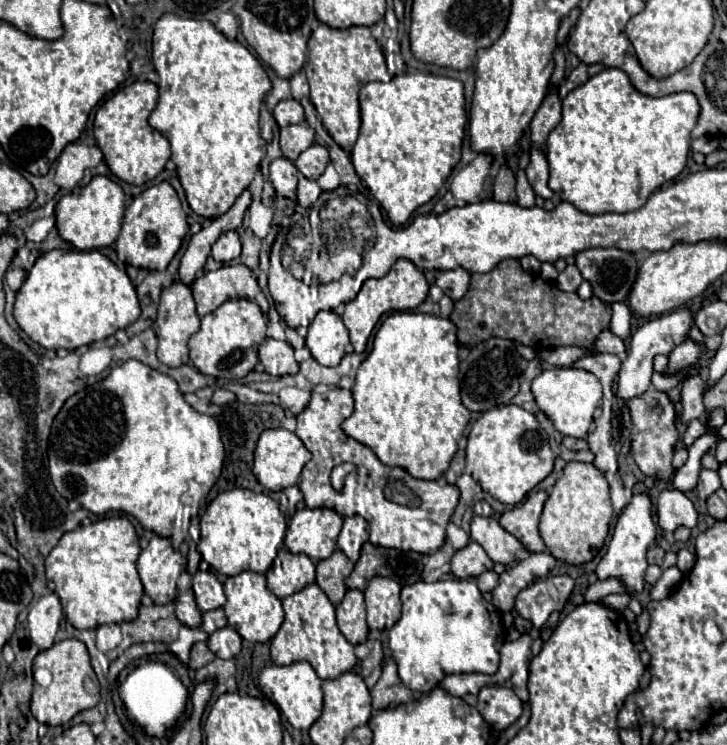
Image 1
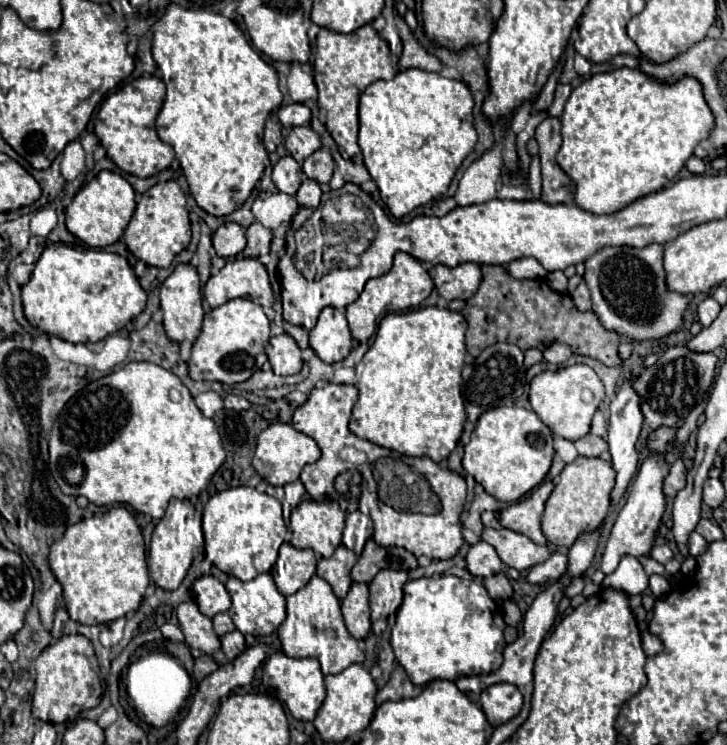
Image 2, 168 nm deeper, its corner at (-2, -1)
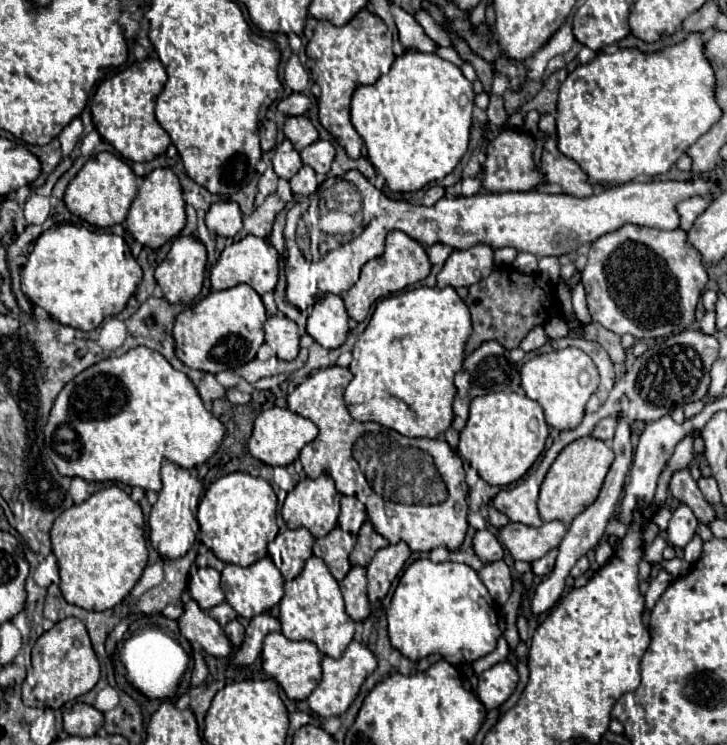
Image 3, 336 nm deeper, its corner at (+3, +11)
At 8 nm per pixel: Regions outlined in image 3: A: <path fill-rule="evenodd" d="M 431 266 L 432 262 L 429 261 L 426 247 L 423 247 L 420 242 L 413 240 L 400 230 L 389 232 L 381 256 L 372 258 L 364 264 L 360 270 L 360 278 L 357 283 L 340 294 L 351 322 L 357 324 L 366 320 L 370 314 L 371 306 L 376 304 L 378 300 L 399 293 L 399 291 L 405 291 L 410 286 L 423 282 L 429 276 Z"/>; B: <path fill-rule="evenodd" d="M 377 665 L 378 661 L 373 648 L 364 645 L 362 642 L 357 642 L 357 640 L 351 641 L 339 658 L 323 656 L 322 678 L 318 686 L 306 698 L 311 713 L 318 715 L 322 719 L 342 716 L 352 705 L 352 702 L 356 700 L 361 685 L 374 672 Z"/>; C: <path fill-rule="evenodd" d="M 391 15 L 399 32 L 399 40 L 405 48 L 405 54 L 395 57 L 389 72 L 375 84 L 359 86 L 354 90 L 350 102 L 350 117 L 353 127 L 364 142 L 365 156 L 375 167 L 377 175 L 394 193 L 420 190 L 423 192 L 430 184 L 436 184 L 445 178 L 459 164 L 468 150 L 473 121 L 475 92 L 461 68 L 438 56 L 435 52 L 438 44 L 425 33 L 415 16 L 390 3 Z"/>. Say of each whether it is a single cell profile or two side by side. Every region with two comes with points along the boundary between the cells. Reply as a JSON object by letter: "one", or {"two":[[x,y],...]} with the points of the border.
{"A":"one","B":"one","C":{"two":[[407,51],[415,50],[434,53]]}}

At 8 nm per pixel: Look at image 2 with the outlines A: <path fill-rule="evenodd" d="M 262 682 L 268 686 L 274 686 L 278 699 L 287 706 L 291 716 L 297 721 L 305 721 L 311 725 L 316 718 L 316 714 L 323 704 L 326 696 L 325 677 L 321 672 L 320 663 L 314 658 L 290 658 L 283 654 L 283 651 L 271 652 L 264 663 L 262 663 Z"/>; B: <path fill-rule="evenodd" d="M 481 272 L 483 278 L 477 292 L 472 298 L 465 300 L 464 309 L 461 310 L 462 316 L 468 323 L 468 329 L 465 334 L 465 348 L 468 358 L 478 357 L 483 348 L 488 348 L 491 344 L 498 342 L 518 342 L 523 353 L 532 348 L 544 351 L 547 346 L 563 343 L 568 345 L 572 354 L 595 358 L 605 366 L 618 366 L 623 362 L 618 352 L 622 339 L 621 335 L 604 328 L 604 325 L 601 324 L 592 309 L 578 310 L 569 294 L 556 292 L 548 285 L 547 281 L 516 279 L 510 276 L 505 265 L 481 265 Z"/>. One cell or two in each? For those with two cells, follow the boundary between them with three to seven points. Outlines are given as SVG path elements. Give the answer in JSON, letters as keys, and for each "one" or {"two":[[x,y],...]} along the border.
{"A":"one","B":"one"}

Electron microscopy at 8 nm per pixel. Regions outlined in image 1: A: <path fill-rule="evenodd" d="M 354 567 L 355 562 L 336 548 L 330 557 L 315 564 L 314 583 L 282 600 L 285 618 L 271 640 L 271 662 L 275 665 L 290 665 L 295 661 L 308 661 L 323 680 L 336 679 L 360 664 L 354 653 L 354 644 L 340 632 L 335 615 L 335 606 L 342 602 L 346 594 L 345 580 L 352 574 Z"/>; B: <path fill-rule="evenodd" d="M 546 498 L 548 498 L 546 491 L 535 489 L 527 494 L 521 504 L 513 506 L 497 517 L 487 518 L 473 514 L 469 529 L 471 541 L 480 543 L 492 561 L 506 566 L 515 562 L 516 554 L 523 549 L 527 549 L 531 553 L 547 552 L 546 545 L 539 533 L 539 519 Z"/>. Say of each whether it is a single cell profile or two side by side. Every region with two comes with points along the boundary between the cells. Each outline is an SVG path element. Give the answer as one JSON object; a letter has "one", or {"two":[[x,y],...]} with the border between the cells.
{"A":{"two":[[315,582],[325,594],[334,606]]},"B":{"two":[[497,517],[496,520],[499,524],[513,534],[525,548]]}}

